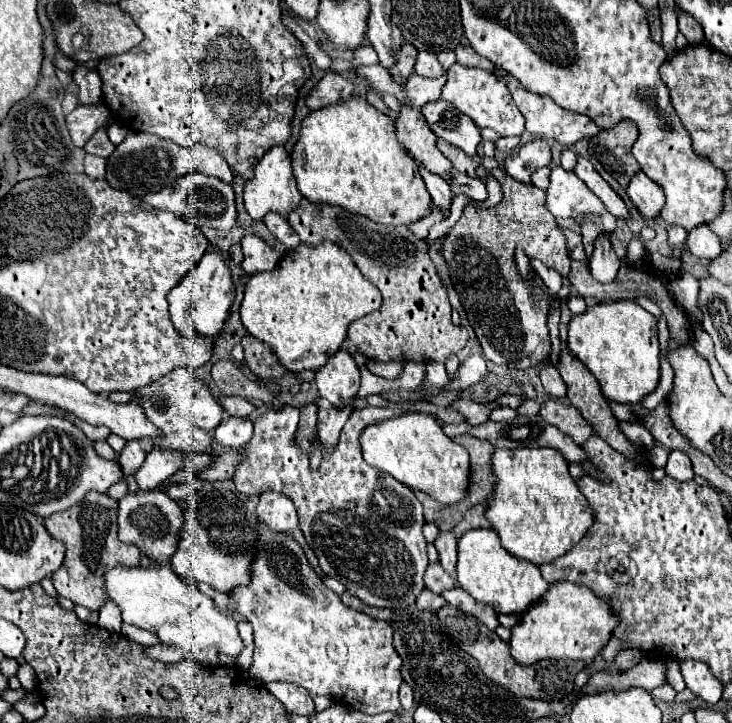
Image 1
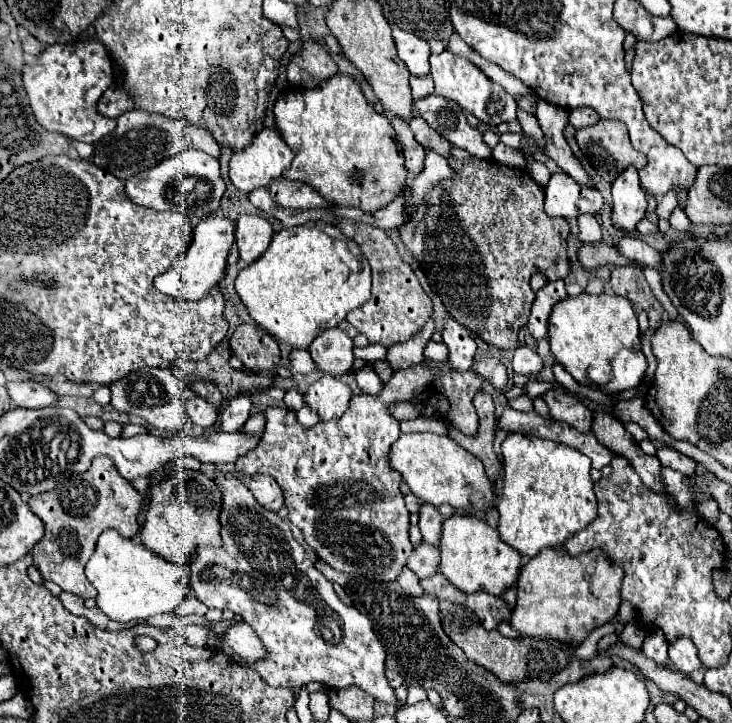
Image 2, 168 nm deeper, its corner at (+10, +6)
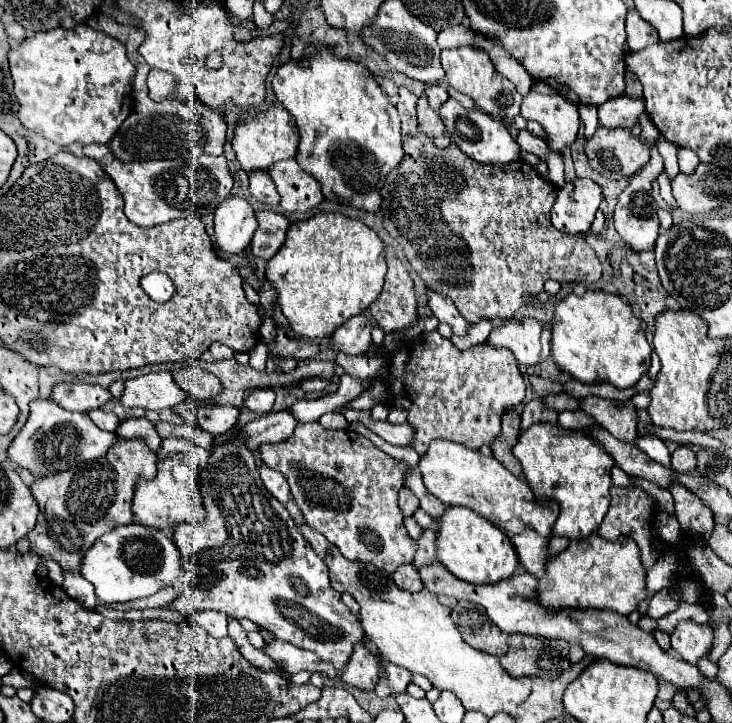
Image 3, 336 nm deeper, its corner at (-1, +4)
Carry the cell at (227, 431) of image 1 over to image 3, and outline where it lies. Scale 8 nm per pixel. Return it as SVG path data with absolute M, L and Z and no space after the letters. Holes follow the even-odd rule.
M253 390L249 394L249 398L245 400L245 408L249 408L257 416L263 416L263 414L271 412L273 402L275 402L275 392L273 390Z

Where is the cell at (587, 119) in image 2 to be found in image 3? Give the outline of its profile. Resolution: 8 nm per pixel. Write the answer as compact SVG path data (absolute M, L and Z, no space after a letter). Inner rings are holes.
M629 96L613 98L599 106L599 124L605 128L633 128L643 110L643 100L635 100Z

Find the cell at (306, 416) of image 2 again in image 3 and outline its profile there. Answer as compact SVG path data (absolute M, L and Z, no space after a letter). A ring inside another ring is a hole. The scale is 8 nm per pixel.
M331 412L331 414L321 416L319 424L321 424L323 428L349 428L349 422L343 418L341 412Z

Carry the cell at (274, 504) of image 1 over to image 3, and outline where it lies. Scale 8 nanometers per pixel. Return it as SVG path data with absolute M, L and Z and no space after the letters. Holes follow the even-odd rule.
M261 466L259 472L261 472L261 480L263 480L265 488L267 488L281 504L287 504L287 500L291 498L291 492L289 492L289 484L287 484L287 480L283 478L283 474L281 474L281 472L275 472L275 470L267 468L267 466Z

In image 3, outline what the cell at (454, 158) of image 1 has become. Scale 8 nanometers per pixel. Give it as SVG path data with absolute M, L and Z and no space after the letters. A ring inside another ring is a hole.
M421 96L417 102L417 118L419 118L419 132L427 134L429 138L437 138L445 134L445 126L435 110L429 108L427 98Z

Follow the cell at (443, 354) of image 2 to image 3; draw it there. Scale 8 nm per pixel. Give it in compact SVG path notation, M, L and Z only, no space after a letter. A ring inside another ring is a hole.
M525 318L521 322L509 320L505 326L493 330L487 340L491 346L509 348L519 360L519 364L529 368L541 362L541 328L543 324L537 322L535 318Z

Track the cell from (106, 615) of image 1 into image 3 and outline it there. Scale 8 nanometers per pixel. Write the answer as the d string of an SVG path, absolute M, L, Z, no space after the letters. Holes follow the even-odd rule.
M63 572L65 576L65 592L75 598L75 602L79 602L81 606L87 606L87 610L95 610L97 608L97 594L95 588L91 586L91 582L83 580L79 574L69 574Z

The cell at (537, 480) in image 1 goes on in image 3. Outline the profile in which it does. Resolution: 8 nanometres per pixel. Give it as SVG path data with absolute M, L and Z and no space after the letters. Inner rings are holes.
M535 424L529 430L523 430L517 444L513 446L515 458L521 462L523 474L527 484L531 486L531 492L537 500L549 500L559 504L559 518L553 526L553 538L563 536L569 540L583 540L591 536L599 524L603 522L607 510L609 510L609 488L611 488L611 468L613 460L609 454L605 454L603 448L597 446L595 440L589 440L579 430L565 430L559 424Z

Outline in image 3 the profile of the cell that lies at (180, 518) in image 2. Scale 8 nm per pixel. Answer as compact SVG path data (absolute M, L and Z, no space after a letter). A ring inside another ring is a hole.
M171 454L165 460L157 462L155 480L139 480L137 484L133 514L135 522L151 526L155 530L163 530L167 536L171 536L171 530L175 530L179 522L203 522L207 514L203 510L203 496L197 480L197 464L185 458L185 454Z

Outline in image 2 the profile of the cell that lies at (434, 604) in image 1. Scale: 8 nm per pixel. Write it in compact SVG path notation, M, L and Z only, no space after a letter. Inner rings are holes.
M406 566L402 568L402 572L400 572L400 576L398 576L398 584L402 586L402 590L406 592L406 594L410 594L410 596L420 596L424 590L420 588L420 582L418 582L418 576L416 574L412 574Z

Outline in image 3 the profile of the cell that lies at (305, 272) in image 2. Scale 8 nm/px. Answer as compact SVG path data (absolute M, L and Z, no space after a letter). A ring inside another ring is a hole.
M317 214L309 220L295 222L287 230L287 238L279 252L267 262L265 280L275 288L275 302L289 320L289 326L303 338L317 340L329 338L345 320L365 312L377 298L385 280L383 242L361 220L347 218L343 214Z

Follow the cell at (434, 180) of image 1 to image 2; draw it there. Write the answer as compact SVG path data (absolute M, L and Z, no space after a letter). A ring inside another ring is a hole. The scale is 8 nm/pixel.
M390 116L390 122L396 130L396 140L402 148L404 158L406 158L408 172L420 174L424 170L424 148L416 142L416 138L414 138L410 126L408 126L408 120L404 120L400 116Z

